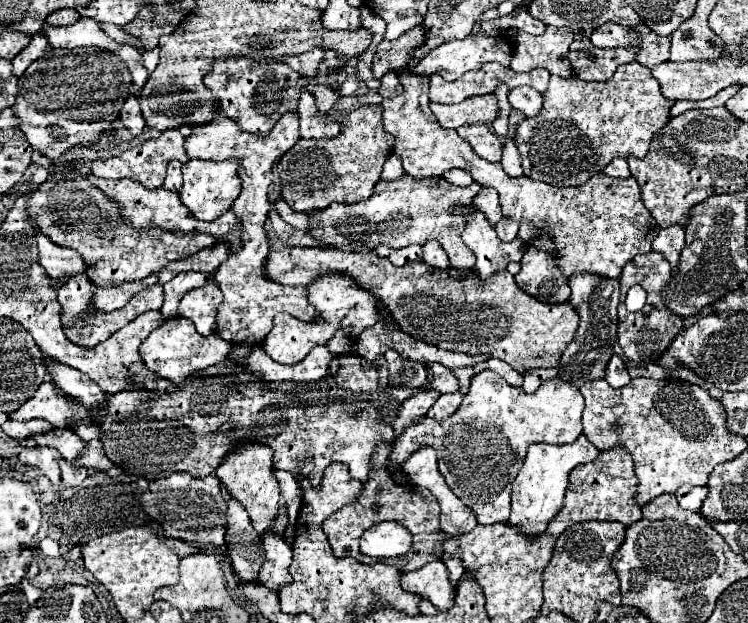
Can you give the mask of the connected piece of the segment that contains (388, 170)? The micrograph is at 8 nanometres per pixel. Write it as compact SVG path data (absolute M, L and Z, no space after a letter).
M391 154L391 156L387 158L387 162L383 164L383 174L381 174L381 178L383 178L383 180L397 180L401 174L403 174L403 166L401 166L399 156Z

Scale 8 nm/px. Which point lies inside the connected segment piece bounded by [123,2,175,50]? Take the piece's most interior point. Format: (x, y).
(143, 27)

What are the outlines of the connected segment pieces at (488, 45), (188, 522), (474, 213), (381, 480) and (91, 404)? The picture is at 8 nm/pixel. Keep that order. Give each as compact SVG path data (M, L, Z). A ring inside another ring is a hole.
M483 32L479 34L469 34L465 40L453 40L453 42L443 42L441 46L437 46L435 50L431 50L429 54L425 54L419 64L415 66L405 66L405 68L399 68L397 74L403 74L403 72L417 72L417 74L423 74L423 76L433 76L433 74L439 74L443 76L445 80L453 82L457 80L459 76L463 76L465 72L471 72L471 70L479 70L485 62L499 62L503 66L509 66L511 62L511 44L507 42L507 38L503 34L499 36L487 36Z
M185 472L171 474L169 478L161 478L149 484L147 492L141 496L143 510L147 516L163 528L167 538L177 538L189 544L197 542L213 542L227 550L225 546L225 512L227 512L227 494L223 494L223 486L215 474L205 478L193 478ZM209 530L209 534L205 532ZM205 532L205 534L197 534Z
M455 206L453 214L463 216L467 222L463 232L463 242L477 256L473 272L477 272L481 280L491 278L493 272L503 270L509 262L519 262L523 258L527 244L523 244L523 240L517 238L511 244L501 242L495 234L495 228L489 224L489 220L481 210L473 206L469 208Z
M382 442L378 444L371 460L371 476L365 482L365 486L361 488L357 502L343 506L341 510L337 510L335 514L331 514L325 522L323 522L323 532L333 548L333 554L337 558L355 558L361 564L371 564L373 558L363 556L359 552L359 538L365 530L369 530L373 524L379 522L387 522L387 520L395 520L399 522L403 528L407 528L413 536L413 544L411 544L411 552L403 554L397 558L397 568L399 572L413 572L419 570L421 566L425 566L431 560L437 560L443 556L443 540L439 538L441 526L439 526L439 504L435 500L435 496L429 490L423 490L419 486L405 486L399 488L399 484L390 477L390 471L386 468L386 462L391 455L393 445Z
M47 360L47 372L51 374L55 386L59 386L67 396L77 398L87 408L95 408L95 412L103 412L101 404L105 404L105 392L89 380L89 376L55 360Z

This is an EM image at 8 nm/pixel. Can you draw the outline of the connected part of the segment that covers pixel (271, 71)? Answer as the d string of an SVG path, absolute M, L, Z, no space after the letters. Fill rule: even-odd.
M227 58L215 60L211 72L205 76L205 86L219 96L219 104L227 118L235 120L239 128L251 134L267 136L285 112L297 112L299 104L299 74L285 62L263 60L253 62L251 58Z

